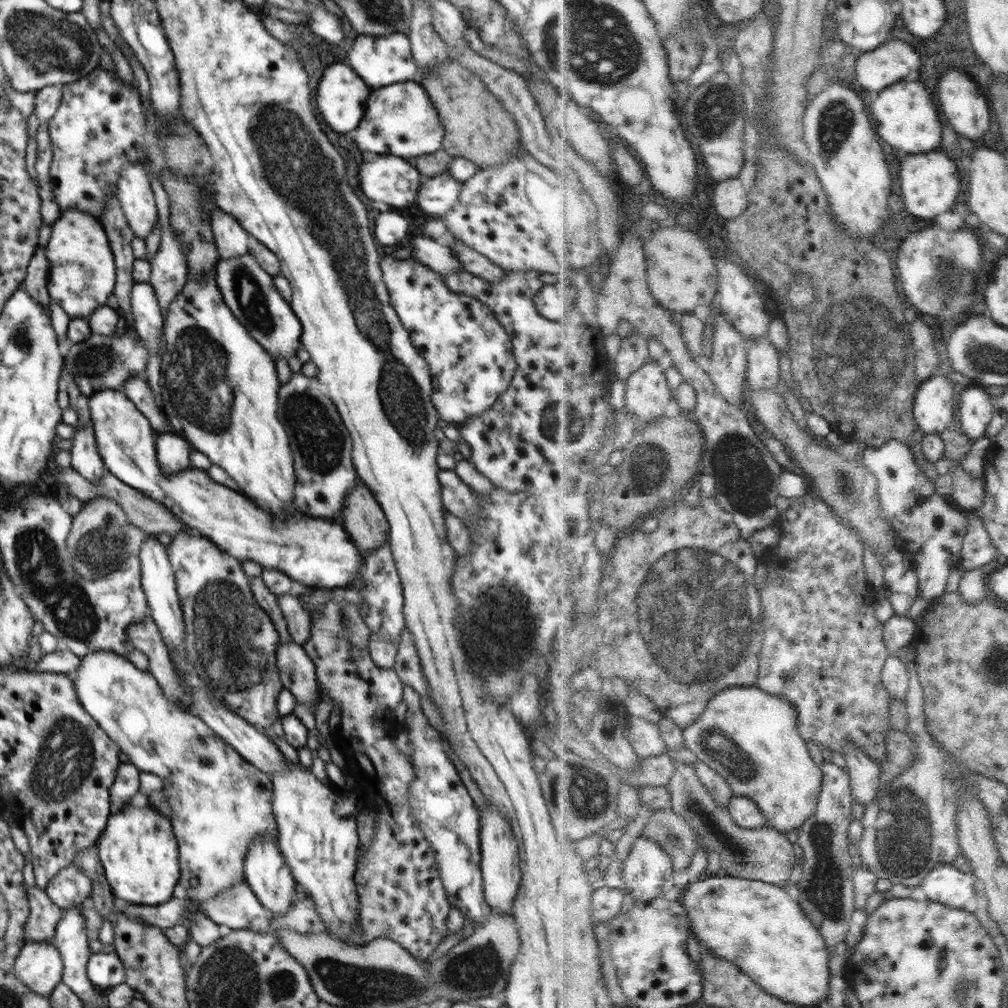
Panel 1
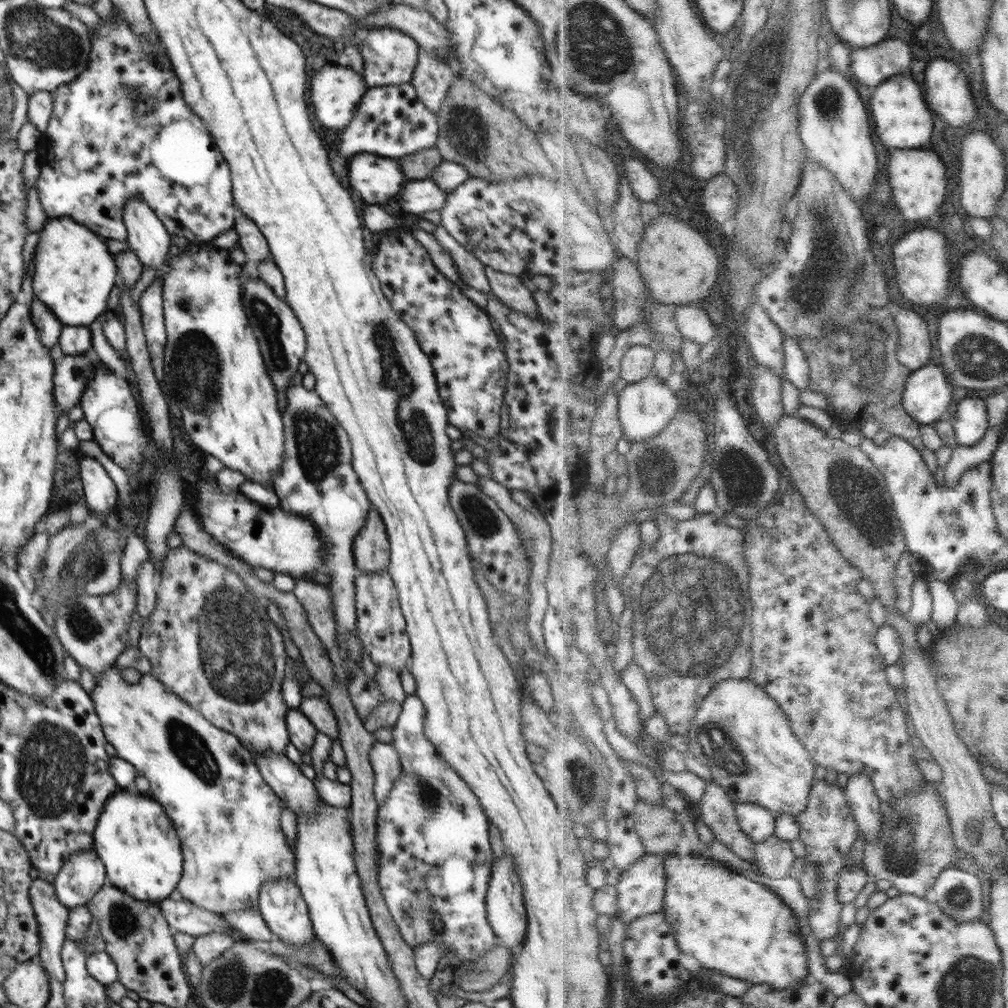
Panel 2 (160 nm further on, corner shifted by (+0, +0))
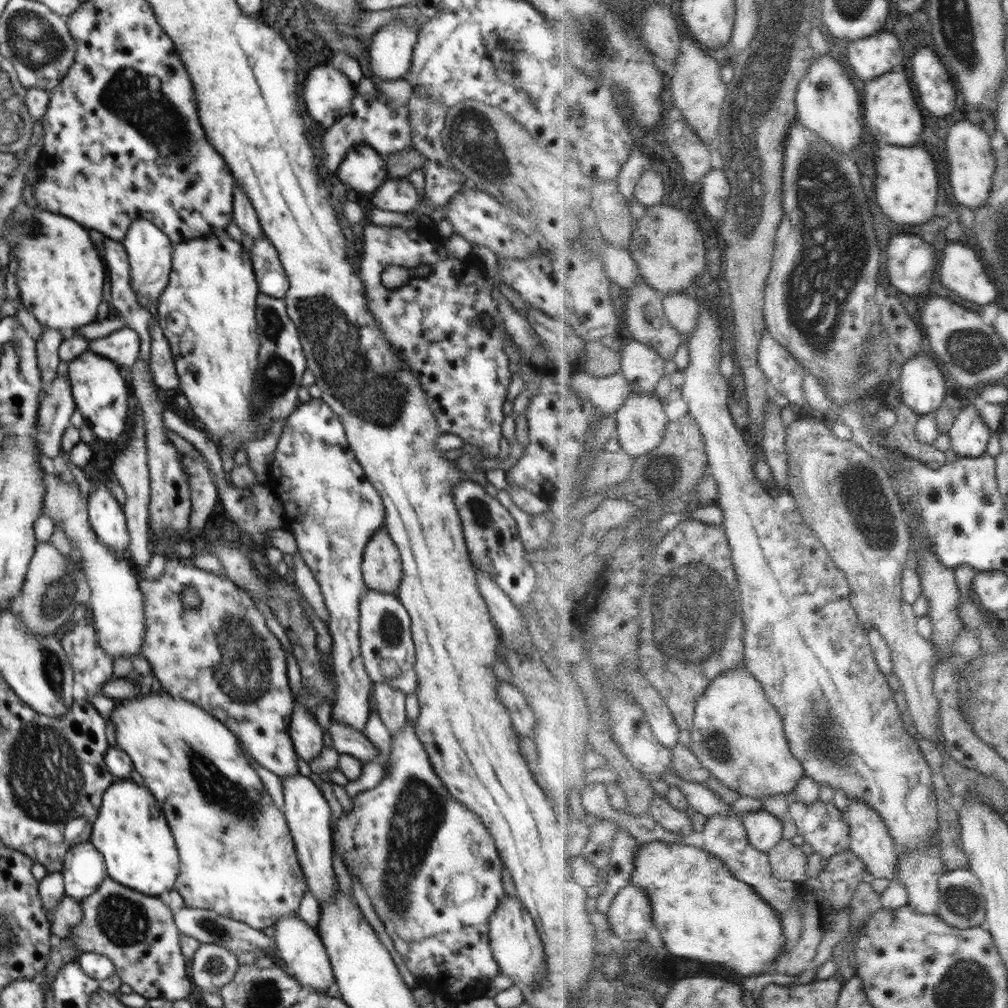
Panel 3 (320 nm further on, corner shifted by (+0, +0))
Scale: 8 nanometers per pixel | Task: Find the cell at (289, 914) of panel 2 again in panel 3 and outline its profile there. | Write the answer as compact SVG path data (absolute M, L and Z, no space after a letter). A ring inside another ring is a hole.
M297 914L283 916L272 926L275 928L274 942L276 942L276 954L279 963L282 964L297 979L304 988L311 991L326 994L335 983L333 968L324 946L318 936L318 932L308 926Z

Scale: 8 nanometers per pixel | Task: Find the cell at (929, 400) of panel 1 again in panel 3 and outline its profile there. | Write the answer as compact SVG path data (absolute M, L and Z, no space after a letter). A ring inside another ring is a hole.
M916 356L914 360L904 366L903 376L899 384L903 401L920 417L937 413L938 410L945 406L946 396L948 396L946 380L947 372L938 366L936 358Z

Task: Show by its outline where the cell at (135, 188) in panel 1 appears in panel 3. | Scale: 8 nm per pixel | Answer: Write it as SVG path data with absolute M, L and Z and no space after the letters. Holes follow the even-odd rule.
M139 218L128 227L121 243L128 255L131 285L135 295L158 302L162 291L168 286L172 268L171 254L174 244L169 236L153 222Z

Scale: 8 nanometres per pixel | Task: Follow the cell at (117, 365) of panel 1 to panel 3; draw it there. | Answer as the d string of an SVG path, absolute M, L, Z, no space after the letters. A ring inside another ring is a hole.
M55 376L37 411L37 449L47 463L61 452L64 430L71 426L70 416L76 409L67 377Z

